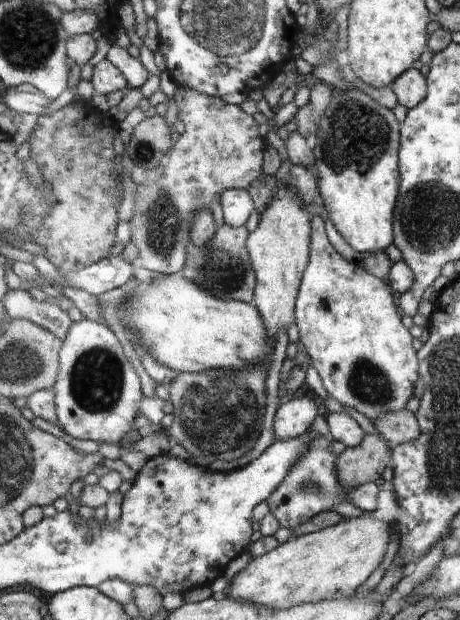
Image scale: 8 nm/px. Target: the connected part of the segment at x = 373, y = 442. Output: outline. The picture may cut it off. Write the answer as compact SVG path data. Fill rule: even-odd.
M367 432L358 446L346 447L337 456L336 470L339 480L349 491L362 483L381 481L384 468L392 466L392 459L387 440L374 432Z

